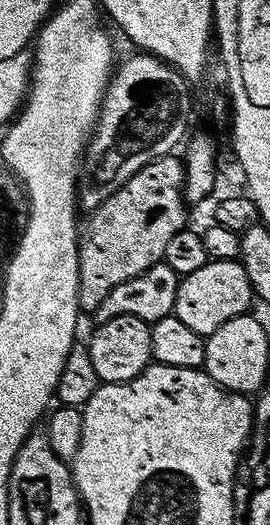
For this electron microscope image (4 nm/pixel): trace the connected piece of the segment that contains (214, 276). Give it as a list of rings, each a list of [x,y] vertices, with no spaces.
[[[209,259],[200,270],[194,270],[193,273],[181,277],[179,290],[175,294],[173,315],[179,318],[179,322],[191,326],[195,334],[207,338],[215,330],[219,330],[223,322],[231,322],[231,318],[246,315],[250,311],[249,303],[254,300],[252,284],[240,259]]]

